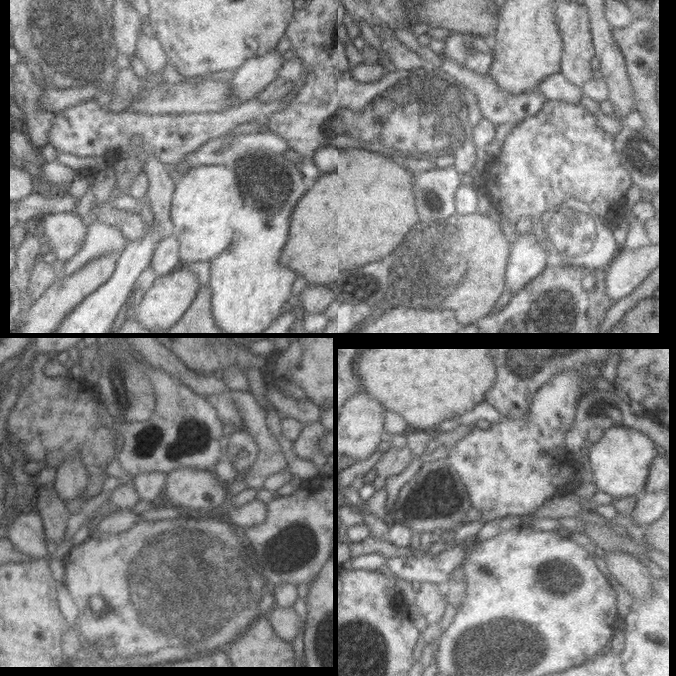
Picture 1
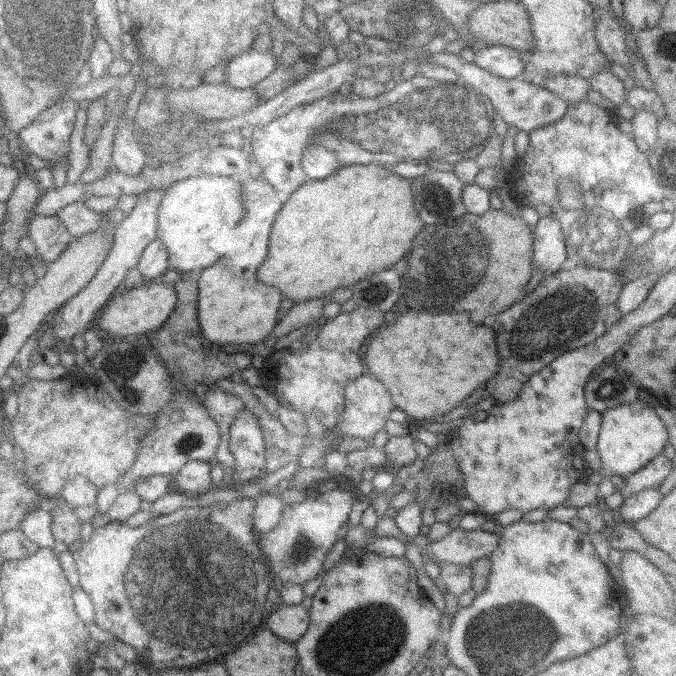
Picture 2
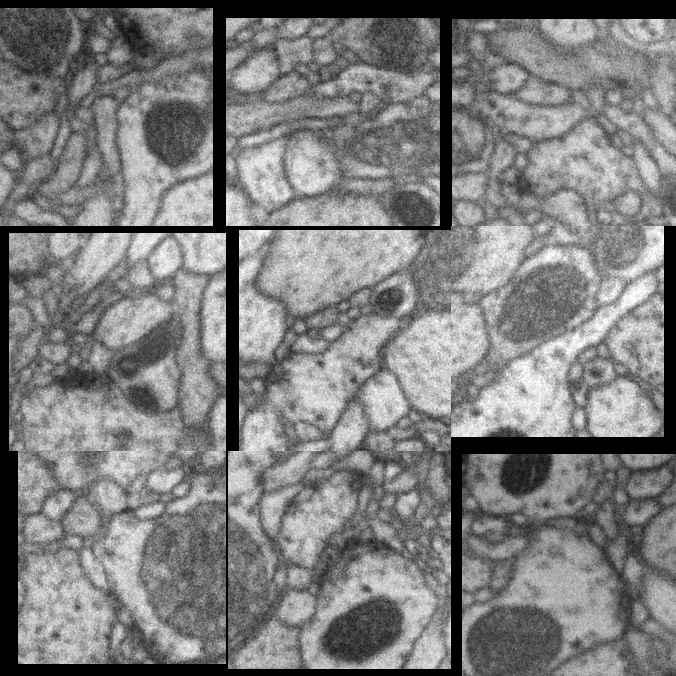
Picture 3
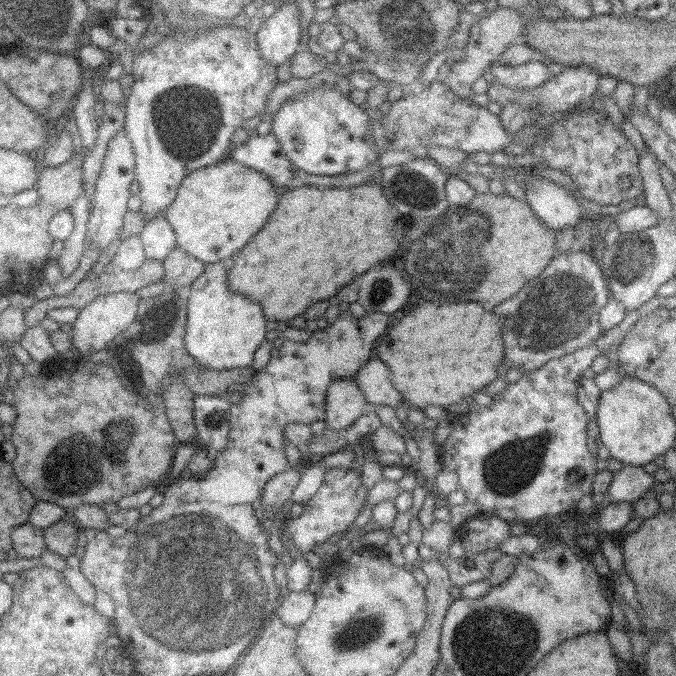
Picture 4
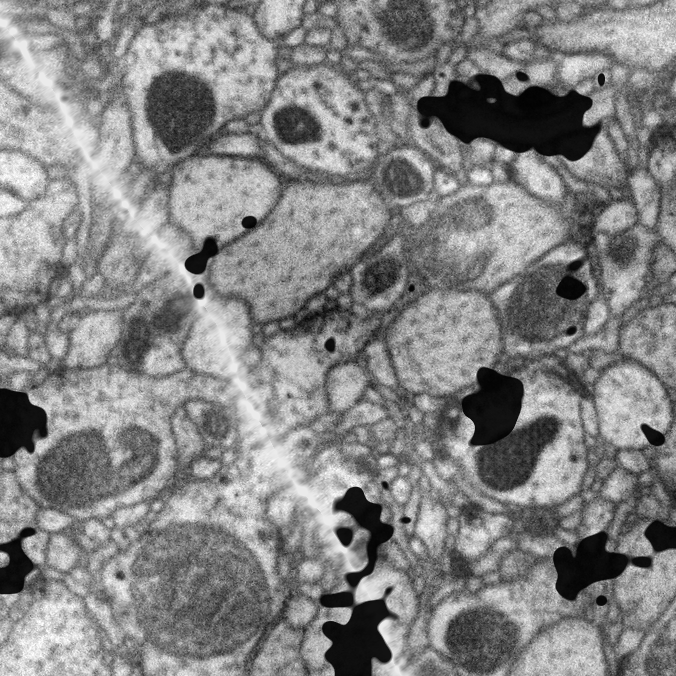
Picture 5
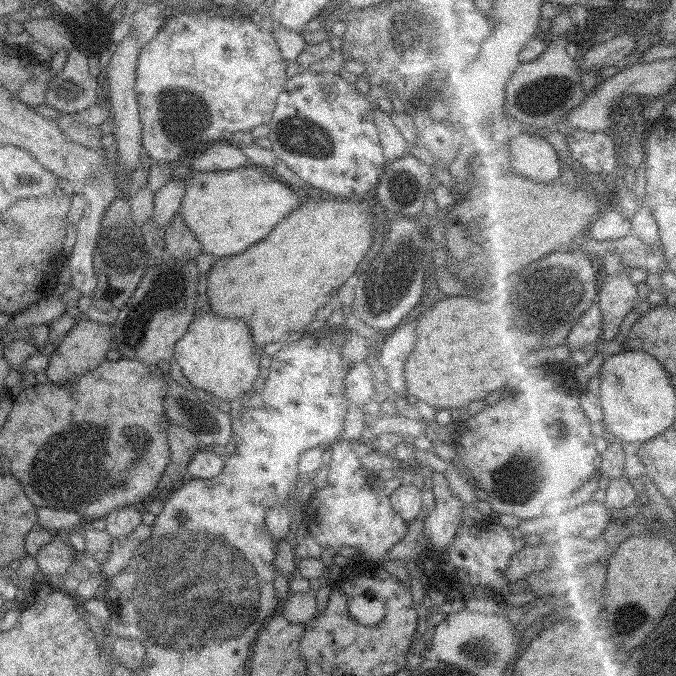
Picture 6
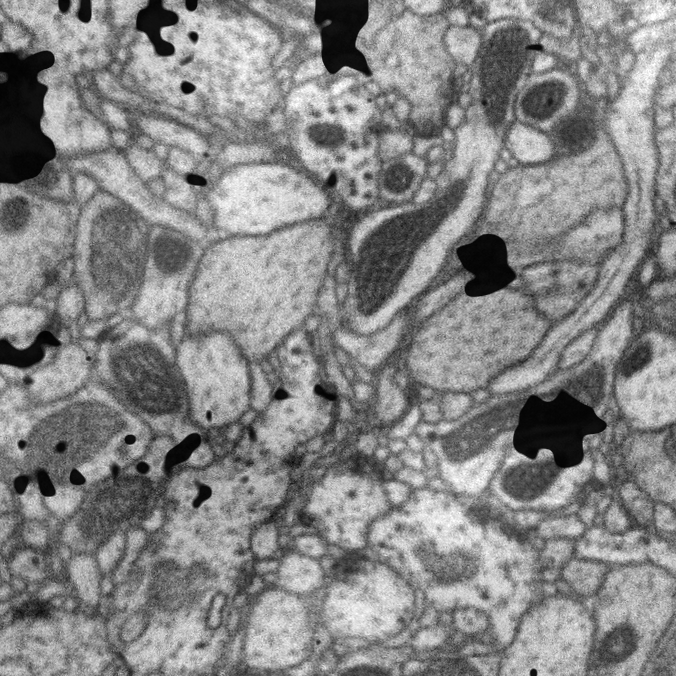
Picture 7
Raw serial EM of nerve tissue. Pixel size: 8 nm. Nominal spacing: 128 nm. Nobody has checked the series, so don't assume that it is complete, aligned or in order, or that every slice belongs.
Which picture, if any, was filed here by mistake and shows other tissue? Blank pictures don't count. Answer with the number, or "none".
none

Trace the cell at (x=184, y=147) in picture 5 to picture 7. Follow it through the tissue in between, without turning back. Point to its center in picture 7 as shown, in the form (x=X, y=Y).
(x=202, y=57)

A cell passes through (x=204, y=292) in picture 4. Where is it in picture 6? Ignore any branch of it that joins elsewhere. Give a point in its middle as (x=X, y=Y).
(x=217, y=355)

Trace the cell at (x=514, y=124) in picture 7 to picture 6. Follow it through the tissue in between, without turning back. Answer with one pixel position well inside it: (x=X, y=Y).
(x=532, y=157)

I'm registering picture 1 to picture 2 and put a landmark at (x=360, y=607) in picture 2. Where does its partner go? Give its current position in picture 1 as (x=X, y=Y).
(x=349, y=621)

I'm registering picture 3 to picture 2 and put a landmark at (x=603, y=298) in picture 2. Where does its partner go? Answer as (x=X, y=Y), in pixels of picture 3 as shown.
(x=590, y=284)

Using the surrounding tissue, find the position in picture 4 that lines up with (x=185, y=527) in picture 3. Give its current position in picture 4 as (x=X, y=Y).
(x=167, y=540)

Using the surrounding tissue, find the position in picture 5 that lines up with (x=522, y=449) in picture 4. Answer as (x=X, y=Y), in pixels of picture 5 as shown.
(x=517, y=442)

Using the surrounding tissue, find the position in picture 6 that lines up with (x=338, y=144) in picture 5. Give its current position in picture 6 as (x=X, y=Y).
(x=345, y=158)

